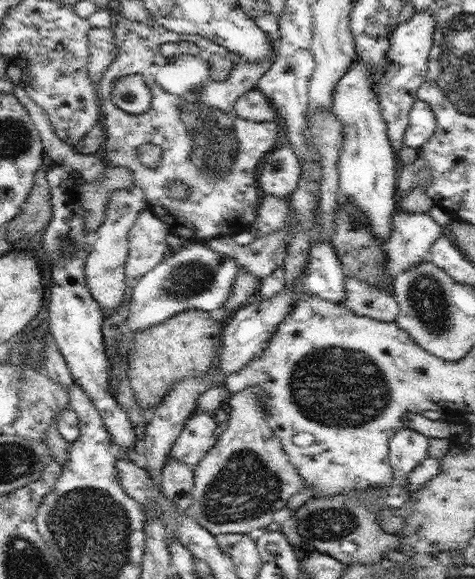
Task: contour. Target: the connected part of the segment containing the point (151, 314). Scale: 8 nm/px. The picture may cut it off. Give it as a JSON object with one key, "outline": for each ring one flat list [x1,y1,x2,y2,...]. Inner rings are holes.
{"outline":[[190,241,188,246,170,253,155,269,139,278,134,287,128,314,128,339,131,341,140,329,164,323,176,313,184,313,188,309,219,312,232,294,234,278,241,271,232,259,215,253,205,242]]}

